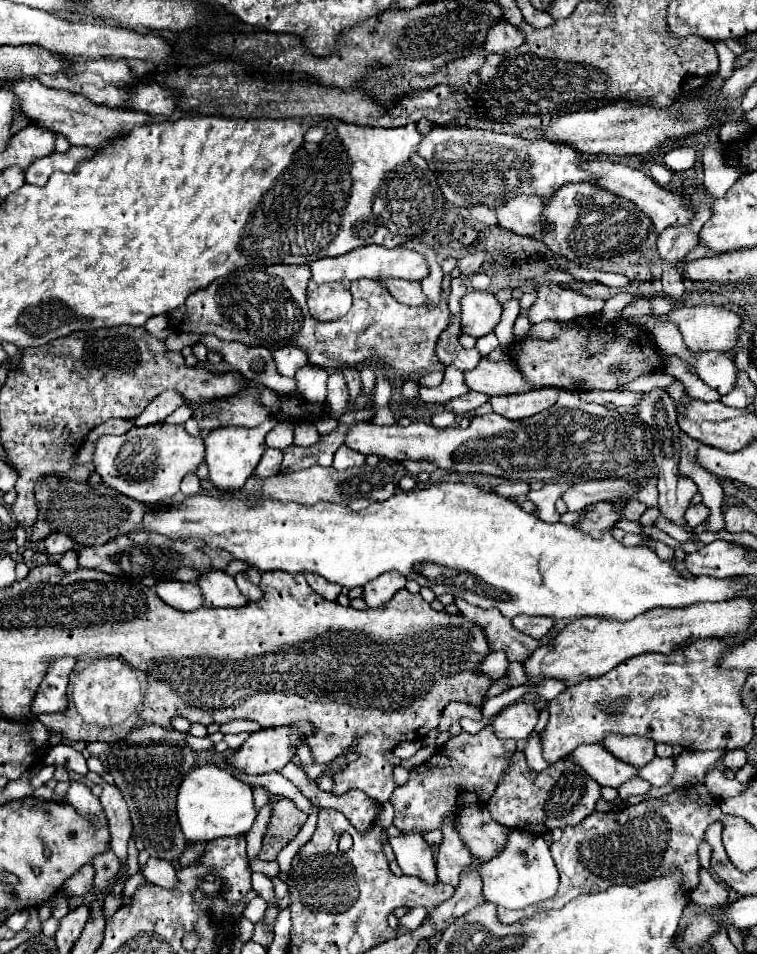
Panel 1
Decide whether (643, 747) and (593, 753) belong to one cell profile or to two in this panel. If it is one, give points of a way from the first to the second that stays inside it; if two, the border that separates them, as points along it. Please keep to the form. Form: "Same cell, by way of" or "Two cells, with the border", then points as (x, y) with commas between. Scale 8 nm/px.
Two cells, with the border (601, 743), (618, 760), (622, 760), (622, 762), (626, 762), (626, 764), (639, 769)

